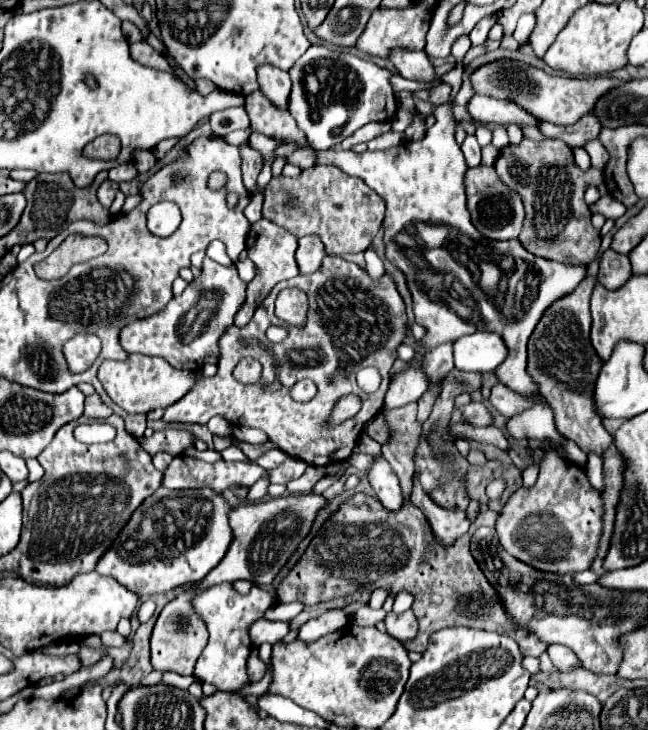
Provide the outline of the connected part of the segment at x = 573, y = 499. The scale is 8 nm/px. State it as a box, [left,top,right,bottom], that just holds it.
[495,452,603,576]

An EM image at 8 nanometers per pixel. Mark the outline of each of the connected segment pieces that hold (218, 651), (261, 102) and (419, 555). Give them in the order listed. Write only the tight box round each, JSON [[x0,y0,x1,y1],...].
[[191,582,271,692],[245,90,309,150],[277,404,547,658]]

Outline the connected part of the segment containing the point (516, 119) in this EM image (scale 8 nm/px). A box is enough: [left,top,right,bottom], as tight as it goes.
[467,96,537,126]

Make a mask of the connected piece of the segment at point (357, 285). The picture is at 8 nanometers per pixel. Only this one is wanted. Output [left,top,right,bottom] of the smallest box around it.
[163,256,405,466]

